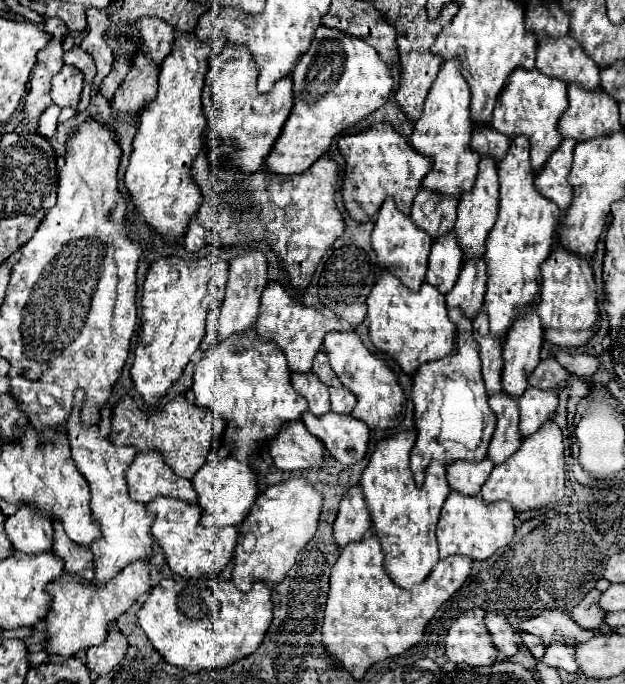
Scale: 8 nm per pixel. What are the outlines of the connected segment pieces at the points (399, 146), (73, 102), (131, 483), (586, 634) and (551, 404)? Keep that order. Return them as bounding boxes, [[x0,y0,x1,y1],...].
[[338,123,430,223],[52,65,84,109],[126,453,196,503],[520,611,598,645],[518,387,558,437]]

